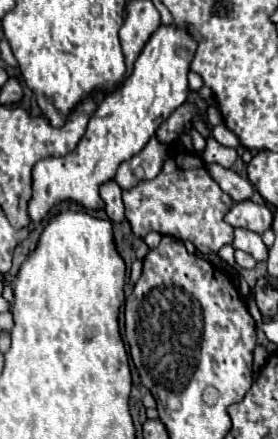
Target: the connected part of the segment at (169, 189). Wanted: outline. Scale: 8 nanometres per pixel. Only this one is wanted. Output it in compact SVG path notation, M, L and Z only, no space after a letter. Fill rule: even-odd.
M184 102L170 114L168 120L160 124L156 138L168 146L168 158L154 180L144 180L134 188L124 190L122 200L126 206L126 220L138 238L144 238L154 230L162 236L190 240L198 252L210 254L218 252L226 244L232 244L234 240L234 228L224 222L224 214L234 206L234 200L212 180L204 160L198 154L178 148L180 134L192 120L194 112L196 104Z

